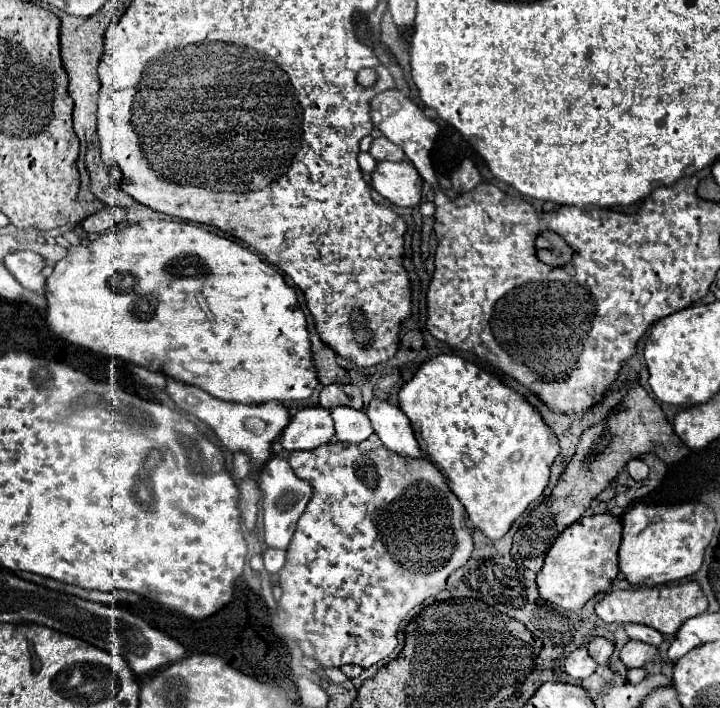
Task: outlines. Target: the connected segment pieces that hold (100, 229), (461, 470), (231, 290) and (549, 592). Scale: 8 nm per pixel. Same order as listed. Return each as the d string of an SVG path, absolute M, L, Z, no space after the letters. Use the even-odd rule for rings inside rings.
M102 209L102 211L96 211L92 213L86 221L82 221L82 227L86 233L104 233L108 231L114 223L118 223L116 215L108 209Z
M438 355L426 361L414 379L400 389L400 409L410 419L423 455L442 471L450 491L466 507L472 525L486 537L500 539L514 519L546 489L552 461L560 451L556 435L544 423L538 409L520 393L460 355Z
M144 219L140 223L124 227L120 231L102 235L88 245L70 247L68 255L54 265L52 275L46 279L46 299L48 299L48 309L46 309L48 325L52 327L52 331L56 335L64 337L66 341L92 349L104 356L124 359L132 365L140 365L150 371L158 371L166 377L182 381L186 385L196 385L202 391L214 395L216 399L222 399L228 403L300 401L300 399L308 399L312 395L314 387L318 385L318 371L316 371L316 365L312 359L310 333L306 329L304 311L298 307L296 291L284 281L280 271L276 271L272 265L262 261L256 253L248 251L246 247L242 247L240 243L236 243L232 239L226 239L222 235L216 235L216 233L206 231L192 223Z
M610 513L592 515L572 523L556 543L550 547L544 559L544 567L538 573L536 585L544 601L562 609L582 609L596 593L610 589L618 575L618 547L622 539L622 523Z

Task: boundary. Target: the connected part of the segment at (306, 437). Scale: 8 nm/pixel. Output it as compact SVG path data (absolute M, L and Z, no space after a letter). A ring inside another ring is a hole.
M304 407L300 409L286 429L282 431L280 443L288 451L316 449L328 443L334 435L330 411L324 407Z

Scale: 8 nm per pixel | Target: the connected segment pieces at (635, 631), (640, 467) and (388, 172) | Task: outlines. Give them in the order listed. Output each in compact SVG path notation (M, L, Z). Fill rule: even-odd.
M628 623L628 625L624 625L624 629L626 629L626 633L628 633L630 639L648 643L648 645L652 645L652 647L658 647L658 645L664 641L664 635L658 633L658 631L652 629L652 627L648 627L648 625L632 625L632 623Z
M632 459L630 461L630 477L634 481L644 481L648 477L648 465L642 459Z
M380 161L372 173L372 187L398 207L416 207L422 199L422 177L410 161Z

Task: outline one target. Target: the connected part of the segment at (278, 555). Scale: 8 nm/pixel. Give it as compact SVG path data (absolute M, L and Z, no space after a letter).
M266 549L264 551L264 567L268 573L278 573L286 561L286 551L282 549Z

